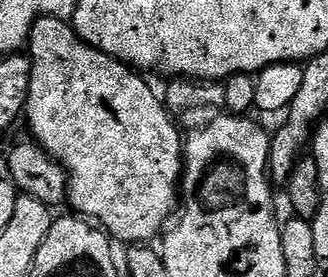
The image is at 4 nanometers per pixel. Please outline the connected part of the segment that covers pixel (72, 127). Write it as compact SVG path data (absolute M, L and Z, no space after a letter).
M39 18L34 22L29 57L31 79L25 122L27 118L30 137L41 149L63 163L67 171L67 202L75 209L72 211L98 224L116 243L150 243L150 238L164 229L163 221L176 213L177 187L183 177L184 139L179 138L164 99L147 87L142 73L82 42L74 25L62 18Z

